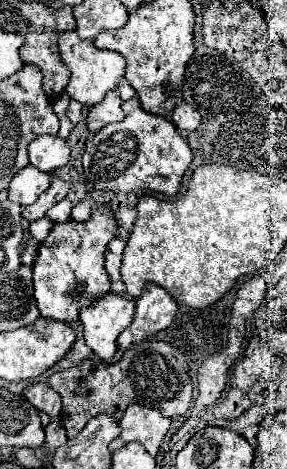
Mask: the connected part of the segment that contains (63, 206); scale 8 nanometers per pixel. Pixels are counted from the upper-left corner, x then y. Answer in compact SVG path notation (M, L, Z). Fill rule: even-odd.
M64 198L64 200L58 202L56 206L52 206L52 208L46 212L46 216L48 216L50 220L54 220L54 222L66 222L66 220L70 220L70 210L72 210L72 202L70 202L68 198Z

